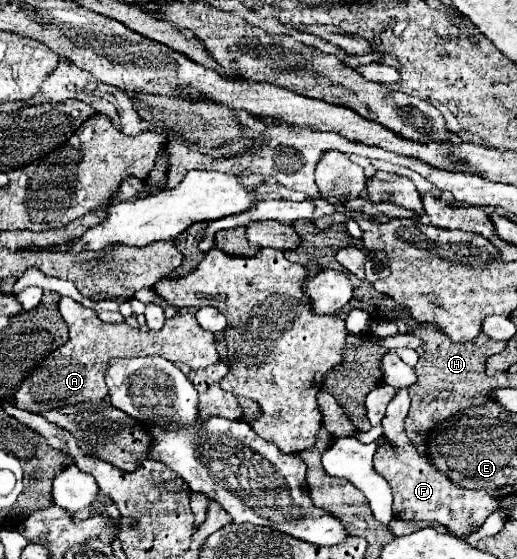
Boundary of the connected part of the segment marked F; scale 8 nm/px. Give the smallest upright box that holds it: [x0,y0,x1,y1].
[373,388,499,540]

